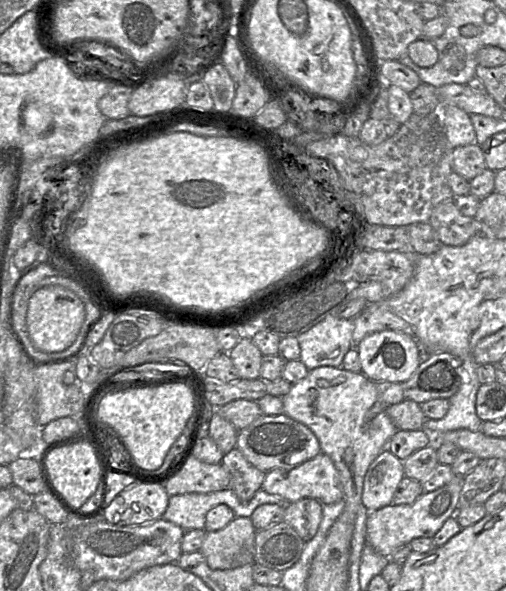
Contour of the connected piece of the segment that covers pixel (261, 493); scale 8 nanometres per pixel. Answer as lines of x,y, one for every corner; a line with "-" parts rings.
260,488
252,497
252,499
248,502
244,502
240,500
235,492
231,489
225,489
221,491
214,491
210,493
185,493
181,495
173,495
169,496
168,506
162,515
161,519
170,521
185,531
193,530
193,529
204,529
205,527
205,520
207,512
219,505
225,504
230,507
235,517
246,517
250,518
253,511
262,504
277,504
280,506
286,507
289,502
285,500
282,496
277,494
269,494
265,492
262,488

